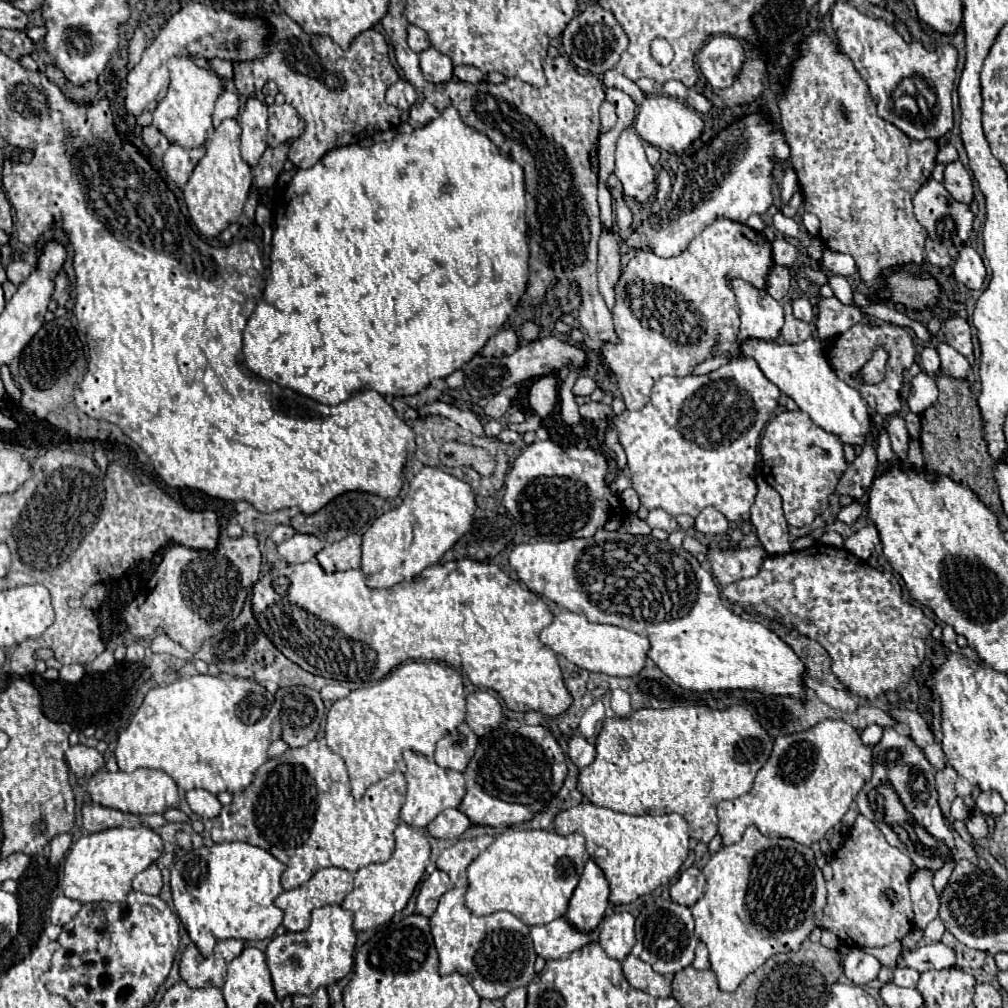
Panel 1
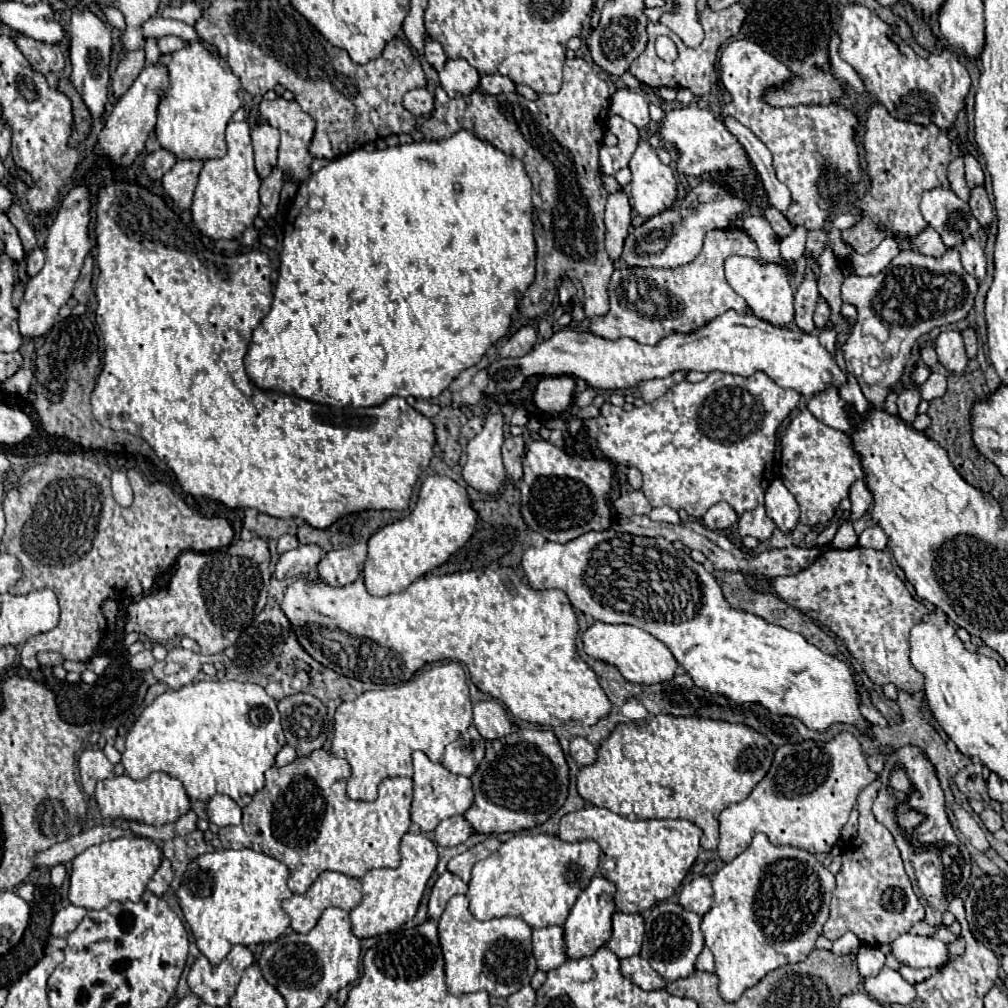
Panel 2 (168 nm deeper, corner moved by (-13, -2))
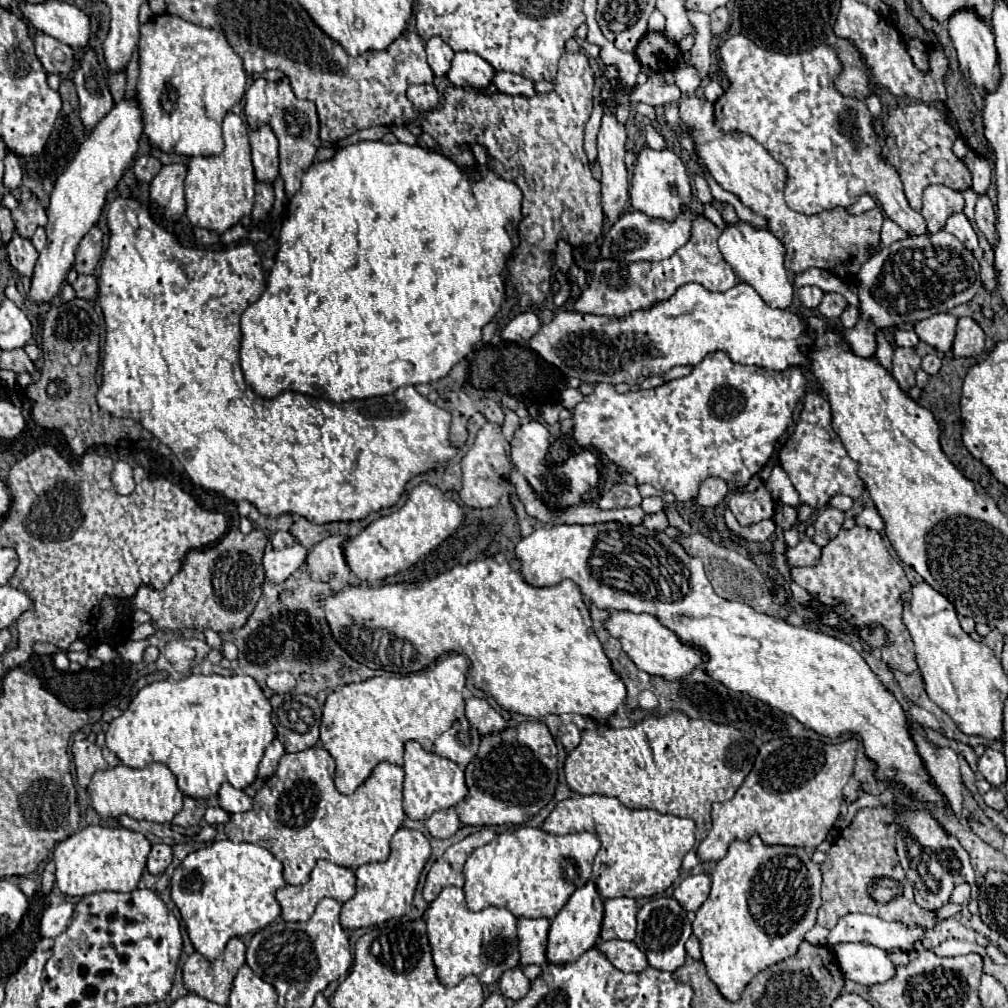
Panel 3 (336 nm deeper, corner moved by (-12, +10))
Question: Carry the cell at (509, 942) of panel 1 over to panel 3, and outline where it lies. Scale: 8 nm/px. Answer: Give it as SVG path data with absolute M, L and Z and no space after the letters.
M446 887L426 909L426 935L432 947L432 961L442 985L454 987L464 977L476 975L480 983L496 983L508 969L520 965L516 917L508 909L486 907L478 913L470 911L464 901L464 891Z

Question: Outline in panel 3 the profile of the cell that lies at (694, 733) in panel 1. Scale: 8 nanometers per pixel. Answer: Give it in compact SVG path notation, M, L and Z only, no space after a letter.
M672 711L666 717L650 717L628 729L584 729L580 745L572 749L564 761L564 775L568 787L580 795L608 795L620 799L628 809L654 809L658 813L690 817L696 823L698 841L702 841L712 827L712 803L730 801L734 797L736 789L750 773L756 755L758 747L750 733L738 731L730 725L690 719L682 711Z

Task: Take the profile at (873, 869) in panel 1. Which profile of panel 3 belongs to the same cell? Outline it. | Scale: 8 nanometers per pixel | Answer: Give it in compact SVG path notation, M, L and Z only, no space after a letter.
M884 807L858 809L852 823L840 831L840 837L826 851L826 861L822 863L824 881L822 881L822 905L818 909L818 919L816 919L818 925L822 925L826 929L834 929L838 919L844 917L846 913L868 913L868 915L880 917L884 921L900 921L908 927L914 927L914 925L924 927L924 929L936 927L936 911L926 911L916 905L914 887L908 883L904 869L898 863L898 855L896 855L896 847L894 847L896 831L898 831L896 819L888 809L884 809Z

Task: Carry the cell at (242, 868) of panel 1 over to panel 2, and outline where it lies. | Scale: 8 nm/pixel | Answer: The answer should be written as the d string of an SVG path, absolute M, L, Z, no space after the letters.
M253 849L205 853L189 863L177 897L195 943L211 965L221 963L237 943L271 943L285 933L289 915L281 909L281 901L293 895L287 887L287 879L289 869L283 861Z

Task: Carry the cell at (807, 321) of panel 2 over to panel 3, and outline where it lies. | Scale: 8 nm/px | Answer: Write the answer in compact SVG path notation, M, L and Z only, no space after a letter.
M800 287L798 289L798 297L800 297L802 305L808 309L816 309L822 301L822 295L824 295L824 291L820 287Z

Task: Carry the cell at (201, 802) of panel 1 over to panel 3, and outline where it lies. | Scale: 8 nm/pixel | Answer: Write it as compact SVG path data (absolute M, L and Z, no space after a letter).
M230 783L222 785L218 793L218 801L220 801L220 807L228 813L242 813L242 811L252 809L252 797L246 795L244 791L234 789Z

